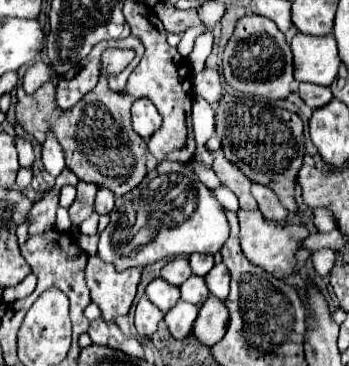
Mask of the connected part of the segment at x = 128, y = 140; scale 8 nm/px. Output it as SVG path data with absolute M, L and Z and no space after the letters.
M110 48L102 54L100 80L92 92L88 92L72 110L60 112L54 104L54 84L46 82L32 96L26 96L22 86L16 88L18 104L16 118L20 126L30 132L38 142L44 142L48 128L56 132L56 138L66 154L66 166L84 182L92 182L100 188L112 190L116 196L130 192L146 176L146 142L134 134L130 124L132 98L126 94L114 94L108 88L108 78L119 74L134 60L134 50Z

